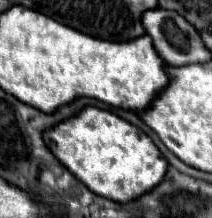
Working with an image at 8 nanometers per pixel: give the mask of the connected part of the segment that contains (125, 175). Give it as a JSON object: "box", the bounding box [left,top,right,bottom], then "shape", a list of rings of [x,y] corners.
{"box":[42,106,168,202],"shape":[[[86,106],[82,112],[78,112],[78,116],[62,120],[62,124],[48,128],[42,136],[50,152],[82,184],[86,184],[94,194],[114,202],[130,202],[152,190],[164,178],[168,168],[168,162],[140,128],[96,106]]]}

